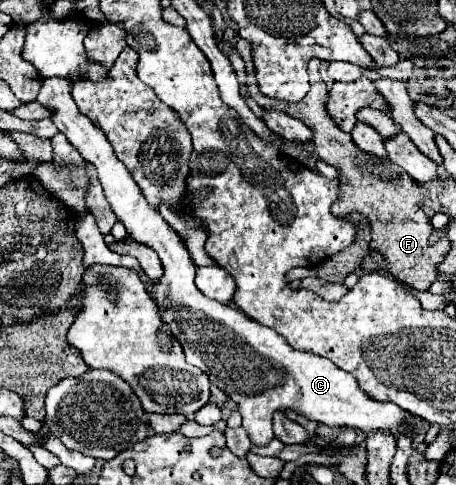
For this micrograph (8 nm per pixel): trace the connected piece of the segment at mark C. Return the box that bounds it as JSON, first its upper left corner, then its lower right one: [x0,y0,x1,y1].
[37,77,425,447]

